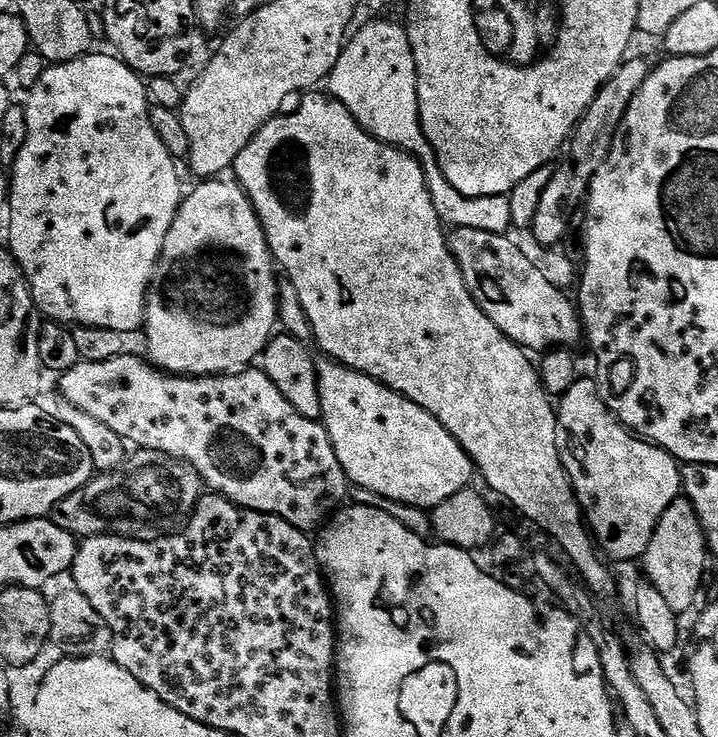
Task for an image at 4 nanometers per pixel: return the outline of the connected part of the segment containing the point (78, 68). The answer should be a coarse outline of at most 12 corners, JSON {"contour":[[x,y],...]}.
{"contour":[[119,55],[27,93],[7,247],[64,326],[144,326],[186,195]]}

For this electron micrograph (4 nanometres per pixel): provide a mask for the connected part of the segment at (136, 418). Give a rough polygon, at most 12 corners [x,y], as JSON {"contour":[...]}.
{"contour":[[79,362],[65,401],[311,533],[349,478],[262,370]]}

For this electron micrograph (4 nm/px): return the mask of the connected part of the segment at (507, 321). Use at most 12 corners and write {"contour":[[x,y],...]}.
{"contour":[[510,235],[448,245],[474,302],[515,344],[581,343],[565,289]]}

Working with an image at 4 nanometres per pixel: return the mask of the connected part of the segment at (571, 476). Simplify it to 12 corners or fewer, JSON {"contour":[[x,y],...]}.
{"contour":[[592,380],[556,408],[558,450],[603,555],[639,561],[682,468]]}

